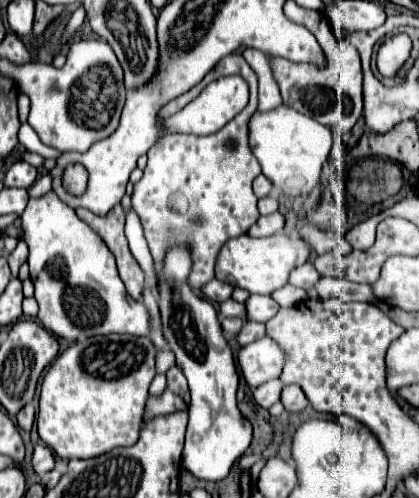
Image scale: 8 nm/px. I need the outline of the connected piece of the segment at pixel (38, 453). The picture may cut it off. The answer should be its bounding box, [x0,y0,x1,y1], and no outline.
[33,446,55,476]

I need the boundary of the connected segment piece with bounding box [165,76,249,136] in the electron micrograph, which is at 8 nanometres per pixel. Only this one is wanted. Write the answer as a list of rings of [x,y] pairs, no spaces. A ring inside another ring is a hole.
[[[225,76],[219,78],[215,82],[211,82],[193,102],[191,106],[183,108],[181,112],[177,112],[173,118],[165,120],[167,130],[177,130],[177,132],[189,132],[189,134],[213,134],[217,130],[221,130],[229,120],[233,120],[249,102],[249,88],[247,82],[239,76]]]

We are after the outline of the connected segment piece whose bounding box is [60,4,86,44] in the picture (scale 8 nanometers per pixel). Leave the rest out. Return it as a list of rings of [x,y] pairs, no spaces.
[[[81,4],[80,7],[78,8],[78,10],[76,10],[72,14],[70,20],[68,21],[66,28],[65,28],[65,31],[61,37],[60,43],[66,44],[66,42],[73,35],[73,33],[78,28],[81,27],[85,18],[86,18],[86,11],[85,11],[83,5]]]

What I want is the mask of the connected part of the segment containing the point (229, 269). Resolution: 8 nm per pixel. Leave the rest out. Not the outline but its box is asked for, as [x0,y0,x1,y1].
[217,234,311,294]

